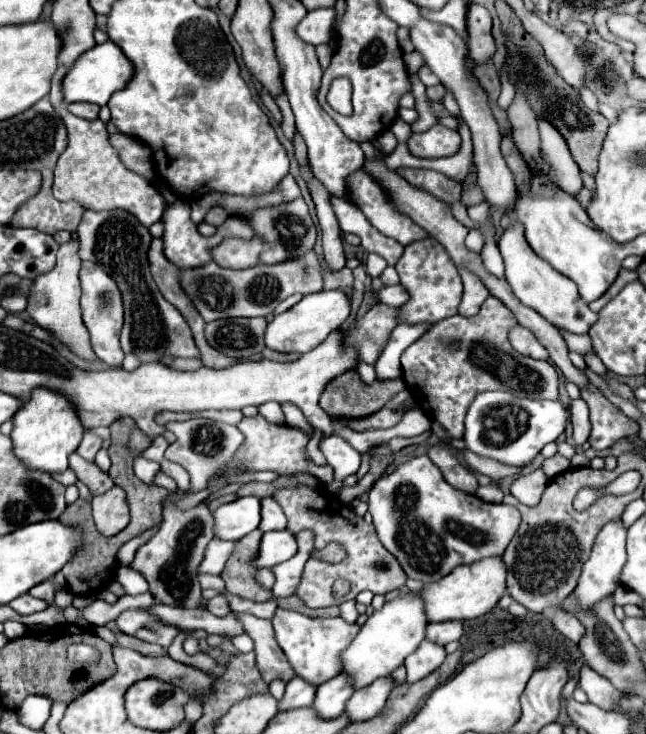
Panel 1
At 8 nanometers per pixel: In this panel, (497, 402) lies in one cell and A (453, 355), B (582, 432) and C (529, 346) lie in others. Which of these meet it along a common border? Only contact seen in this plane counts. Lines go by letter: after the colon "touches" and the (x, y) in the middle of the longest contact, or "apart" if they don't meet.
A: touches (503, 391)
B: touches (569, 413)
C: apart

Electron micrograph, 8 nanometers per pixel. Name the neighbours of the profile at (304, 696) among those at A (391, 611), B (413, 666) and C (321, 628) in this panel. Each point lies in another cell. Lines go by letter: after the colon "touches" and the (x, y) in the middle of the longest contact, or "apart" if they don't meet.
A: apart
B: apart
C: touches (306, 680)

